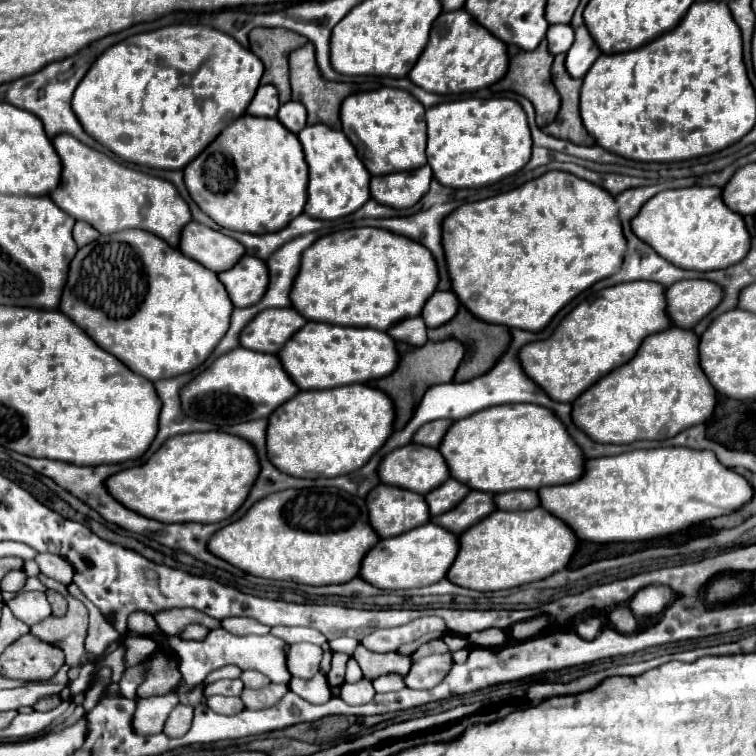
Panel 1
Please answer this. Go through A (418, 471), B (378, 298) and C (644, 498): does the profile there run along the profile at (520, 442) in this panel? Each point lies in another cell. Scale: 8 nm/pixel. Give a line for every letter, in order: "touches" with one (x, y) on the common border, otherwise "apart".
A: touches (446, 463)
B: apart
C: touches (569, 482)

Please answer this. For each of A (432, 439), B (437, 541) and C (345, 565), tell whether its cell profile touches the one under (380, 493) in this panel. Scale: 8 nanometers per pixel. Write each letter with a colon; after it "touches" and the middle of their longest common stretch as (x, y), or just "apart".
A: apart
B: touches (406, 531)
C: touches (369, 519)

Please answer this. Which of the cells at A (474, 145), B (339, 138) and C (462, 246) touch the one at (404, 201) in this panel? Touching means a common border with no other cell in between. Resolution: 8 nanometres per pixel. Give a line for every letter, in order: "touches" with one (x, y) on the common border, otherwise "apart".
A: touches (431, 169)
B: touches (369, 187)
C: apart

